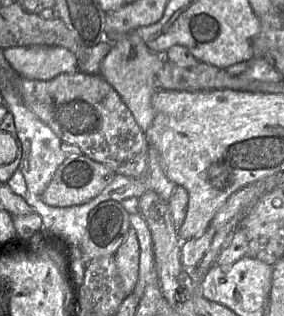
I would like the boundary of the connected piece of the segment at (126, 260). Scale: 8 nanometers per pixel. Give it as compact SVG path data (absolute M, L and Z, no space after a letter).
M130 228L114 256L123 291L129 295L134 291L139 277L140 246L135 229Z

